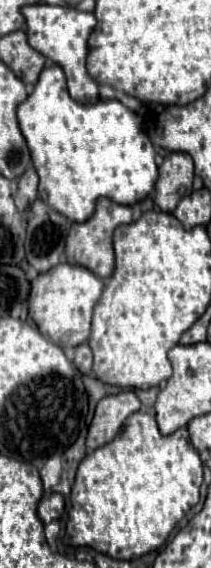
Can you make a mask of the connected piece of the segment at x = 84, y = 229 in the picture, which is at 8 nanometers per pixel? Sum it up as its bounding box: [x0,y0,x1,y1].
[66,199,132,277]

